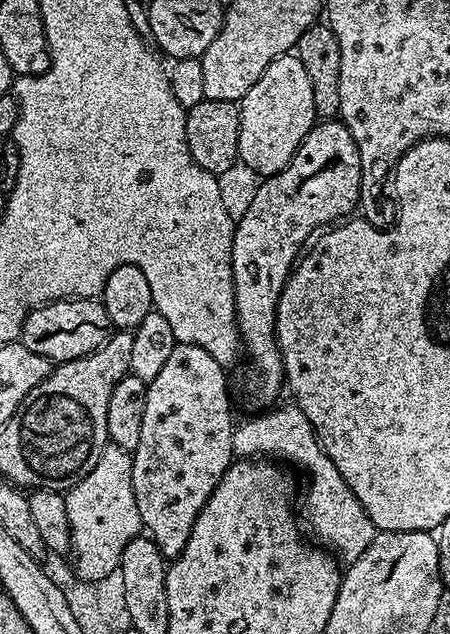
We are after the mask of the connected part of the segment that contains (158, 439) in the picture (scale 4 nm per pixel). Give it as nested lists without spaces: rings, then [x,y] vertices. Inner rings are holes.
[[[177,344],[171,355],[166,359],[165,366],[161,372],[147,385],[147,397],[145,398],[145,414],[141,417],[141,439],[137,441],[137,450],[131,457],[131,481],[133,482],[133,498],[137,498],[137,510],[141,514],[143,528],[149,533],[151,541],[161,550],[165,558],[174,558],[181,554],[185,548],[185,542],[189,540],[189,534],[193,530],[193,522],[197,522],[197,514],[205,506],[209,494],[221,482],[225,470],[233,462],[233,438],[235,437],[235,428],[231,424],[231,396],[227,393],[227,376],[224,365],[209,354],[209,350],[201,350],[201,346],[189,346],[188,344]]]

